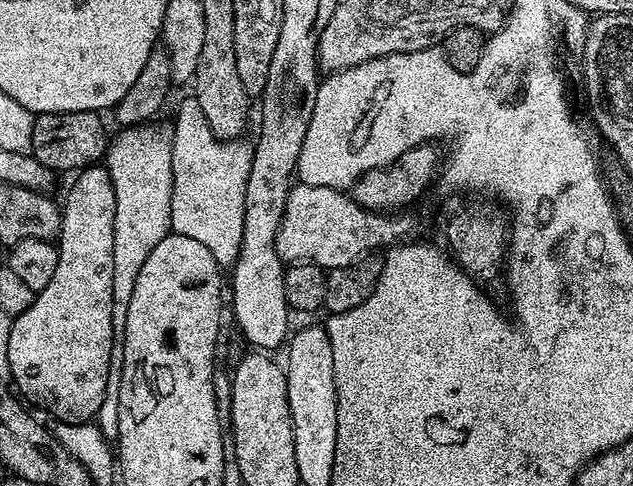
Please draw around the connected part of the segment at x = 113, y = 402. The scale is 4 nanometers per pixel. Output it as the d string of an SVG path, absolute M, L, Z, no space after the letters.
M158 124L123 128L122 134L109 142L104 158L116 193L112 231L112 359L108 359L108 387L96 418L99 431L107 439L117 438L120 423L120 379L124 367L124 323L128 319L128 299L132 299L132 287L136 287L136 275L140 275L144 259L148 259L148 255L152 255L152 251L159 248L171 232L173 131L169 124Z

